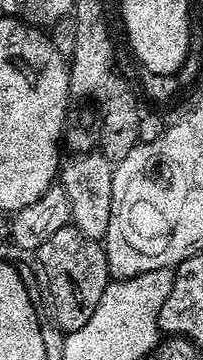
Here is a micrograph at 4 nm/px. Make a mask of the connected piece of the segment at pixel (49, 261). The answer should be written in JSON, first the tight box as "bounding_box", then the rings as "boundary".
{"bounding_box":[35,225,111,333],"boundary":[[[68,225],[39,245],[35,257],[41,266],[41,287],[45,290],[48,314],[64,333],[83,329],[83,325],[91,321],[91,313],[99,306],[99,297],[103,297],[111,282],[104,246],[84,235],[78,227]]]}

